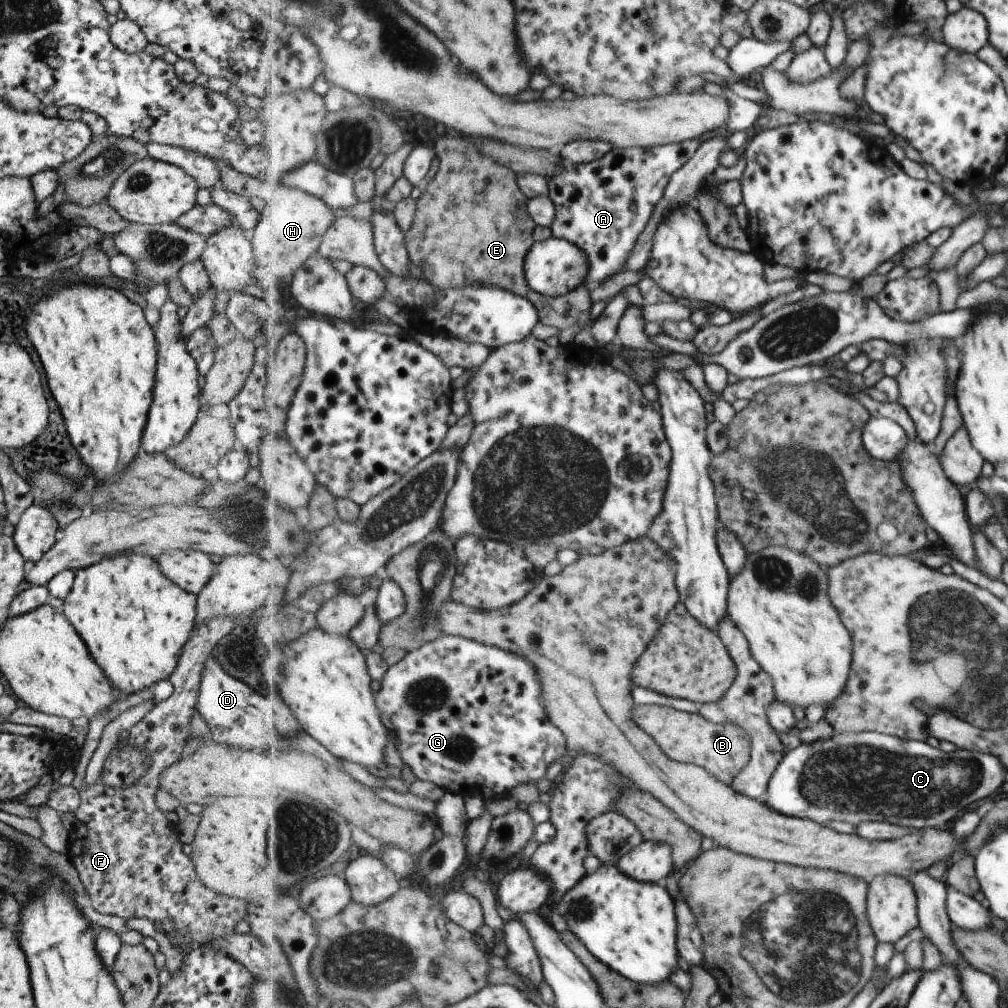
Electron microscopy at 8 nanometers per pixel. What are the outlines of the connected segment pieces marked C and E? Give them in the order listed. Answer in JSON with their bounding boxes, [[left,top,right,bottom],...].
[[766,731,1005,829],[406,132,594,332]]

